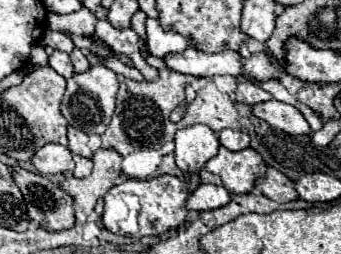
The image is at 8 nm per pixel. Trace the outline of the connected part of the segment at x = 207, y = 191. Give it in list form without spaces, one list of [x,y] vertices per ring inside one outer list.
[[[200,184],[190,198],[186,200],[186,208],[188,210],[216,210],[222,208],[230,202],[230,194],[224,186],[216,186],[216,184]]]

